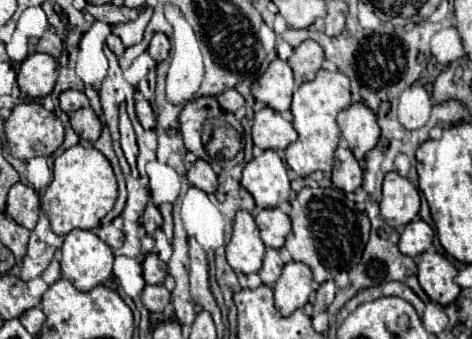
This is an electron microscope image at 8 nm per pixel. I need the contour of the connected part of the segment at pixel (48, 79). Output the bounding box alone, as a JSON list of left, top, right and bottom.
[17,54,57,98]

